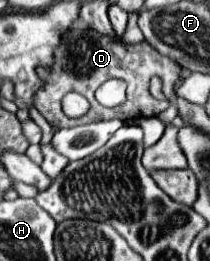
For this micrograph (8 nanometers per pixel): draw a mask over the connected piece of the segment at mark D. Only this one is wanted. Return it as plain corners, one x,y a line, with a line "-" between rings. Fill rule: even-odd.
70,29
70,33
66,33
66,37
62,37
62,45
58,45
58,53
54,53
54,65
50,65
50,73
46,73
46,69
38,69
38,73
42,73
42,77
46,77
46,85
42,85
42,89
38,89
38,93
34,95
34,107
44,115
44,119
52,125
52,127
74,127
74,125
82,125
82,123
92,123
92,121
102,121
102,119
138,119
138,117
156,117
160,115
168,105
170,105
170,97
174,95
174,83
178,79
180,67
170,61
168,57
162,57
150,43
140,41
136,45
126,45
122,41
122,37
106,37
102,33
94,33
94,29
-
152,77
160,77
162,79
162,93
164,93
164,101
158,101
150,95
150,79
-
108,79
124,79
128,83
128,99
122,107
102,107
96,99
94,99
94,91
-
68,91
76,91
82,93
84,97
88,97
90,101
90,111
88,115
80,117
80,119
70,119
64,115
62,111
62,97

